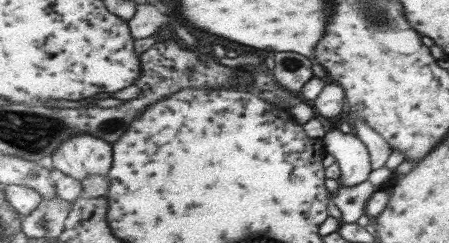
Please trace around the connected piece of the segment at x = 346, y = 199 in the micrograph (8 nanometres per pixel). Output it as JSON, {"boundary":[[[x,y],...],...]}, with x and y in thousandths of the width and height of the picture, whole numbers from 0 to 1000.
{"boundary":[[[820,741],[793,770],[755,761],[755,786],[744,811],[742,835],[762,868],[764,918],[793,918],[806,885],[815,889],[817,835],[840,786],[840,770],[833,770]]]}

